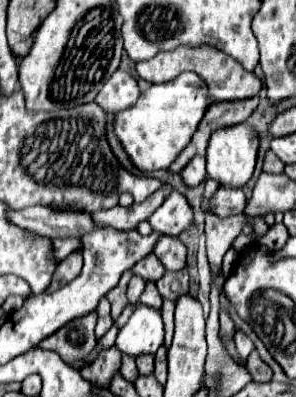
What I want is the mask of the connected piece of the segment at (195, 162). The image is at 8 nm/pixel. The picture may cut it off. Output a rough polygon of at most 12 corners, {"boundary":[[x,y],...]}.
{"boundary":[[195,156],[183,170],[187,186],[207,180],[205,158]]}

